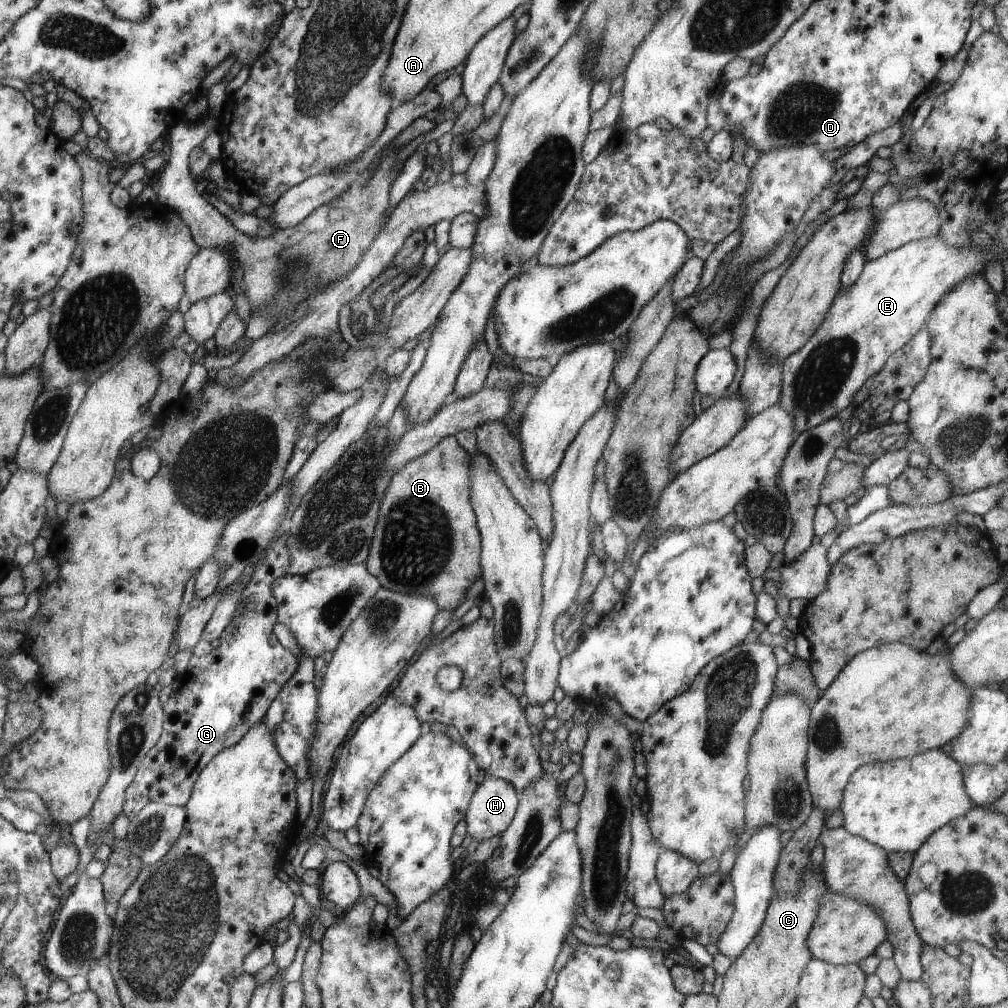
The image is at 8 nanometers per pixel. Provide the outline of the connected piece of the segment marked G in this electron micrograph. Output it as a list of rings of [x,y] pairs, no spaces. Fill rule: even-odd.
[[[287,532],[284,533],[284,536],[280,536],[280,538],[278,538],[273,545],[269,545],[269,548],[264,552],[264,556],[260,556],[262,560],[254,566],[254,574],[252,574],[252,578],[246,582],[244,590],[242,590],[242,598],[240,598],[240,602],[238,604],[238,608],[236,608],[232,622],[219,636],[220,645],[213,648],[207,656],[198,657],[193,654],[188,662],[186,672],[178,674],[177,678],[172,684],[170,684],[170,686],[163,687],[158,693],[163,710],[163,730],[160,740],[148,751],[148,754],[144,756],[134,776],[134,780],[130,783],[130,786],[126,788],[122,814],[127,816],[129,819],[134,818],[134,816],[136,816],[136,814],[138,814],[138,812],[140,812],[140,810],[142,810],[142,808],[144,808],[144,806],[146,806],[149,802],[155,801],[156,803],[185,807],[189,802],[189,798],[193,794],[193,786],[196,784],[197,778],[200,774],[204,772],[205,766],[208,765],[209,762],[217,756],[217,754],[220,754],[222,750],[226,750],[231,746],[237,745],[238,742],[240,742],[242,738],[249,733],[249,730],[252,729],[253,726],[256,726],[263,721],[266,716],[266,711],[270,708],[270,704],[272,704],[272,700],[278,696],[278,692],[280,692],[284,684],[286,684],[286,682],[294,676],[294,672],[296,672],[296,668],[298,668],[298,657],[294,656],[290,650],[284,648],[278,639],[276,639],[276,636],[272,633],[272,628],[274,628],[274,625],[277,623],[278,605],[277,598],[274,598],[273,595],[273,584],[277,578],[280,578],[282,575],[286,575],[288,573],[290,562],[292,561],[289,546],[286,546],[286,538],[288,538]]]

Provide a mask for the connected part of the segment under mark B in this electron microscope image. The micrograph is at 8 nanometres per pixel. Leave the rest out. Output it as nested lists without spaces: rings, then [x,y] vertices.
[[[449,436],[393,474],[385,492],[386,502],[381,502],[382,518],[378,518],[374,546],[370,546],[370,560],[364,562],[370,574],[380,579],[381,588],[398,594],[432,596],[442,610],[455,611],[462,604],[468,586],[484,576],[481,568],[481,531],[471,498],[472,472],[472,458],[460,447],[455,436]]]

